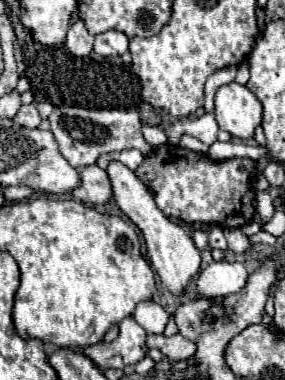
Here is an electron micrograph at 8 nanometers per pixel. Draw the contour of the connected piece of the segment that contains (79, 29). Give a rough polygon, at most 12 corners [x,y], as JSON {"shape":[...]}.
{"shape":[[81,20],[69,28],[65,46],[79,58],[93,50]]}

